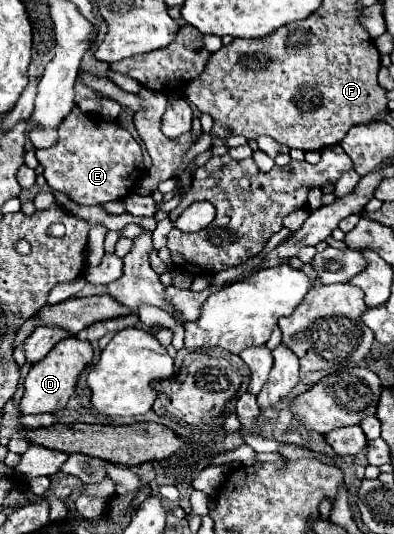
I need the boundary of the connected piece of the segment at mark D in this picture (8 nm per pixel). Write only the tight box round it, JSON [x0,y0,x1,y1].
[20,336,92,414]

